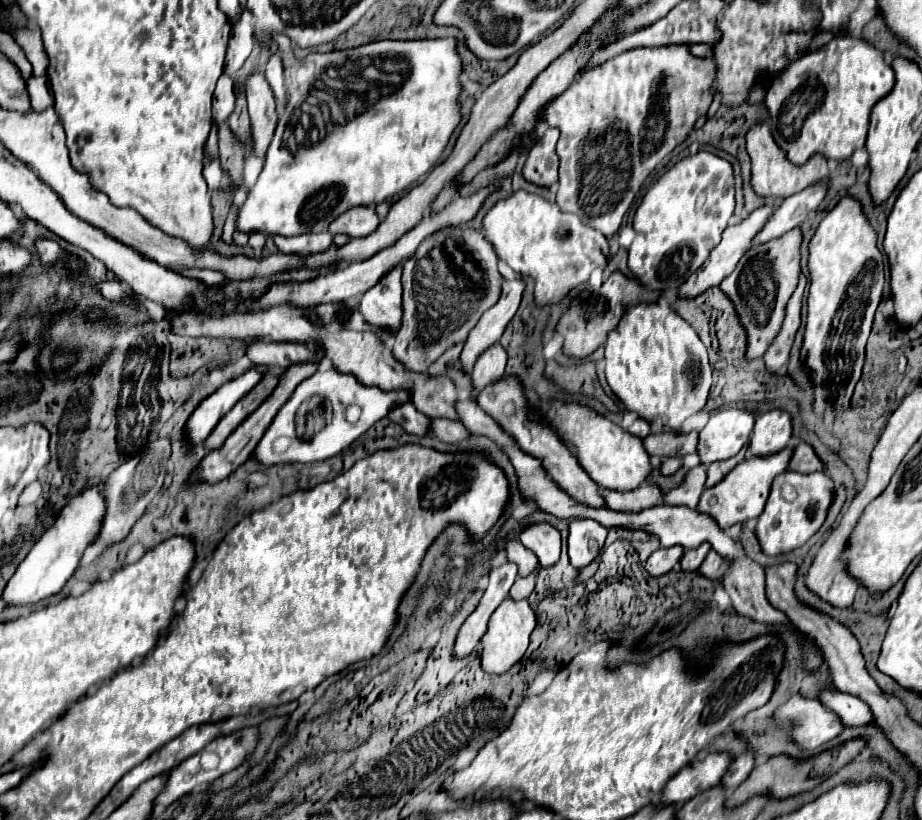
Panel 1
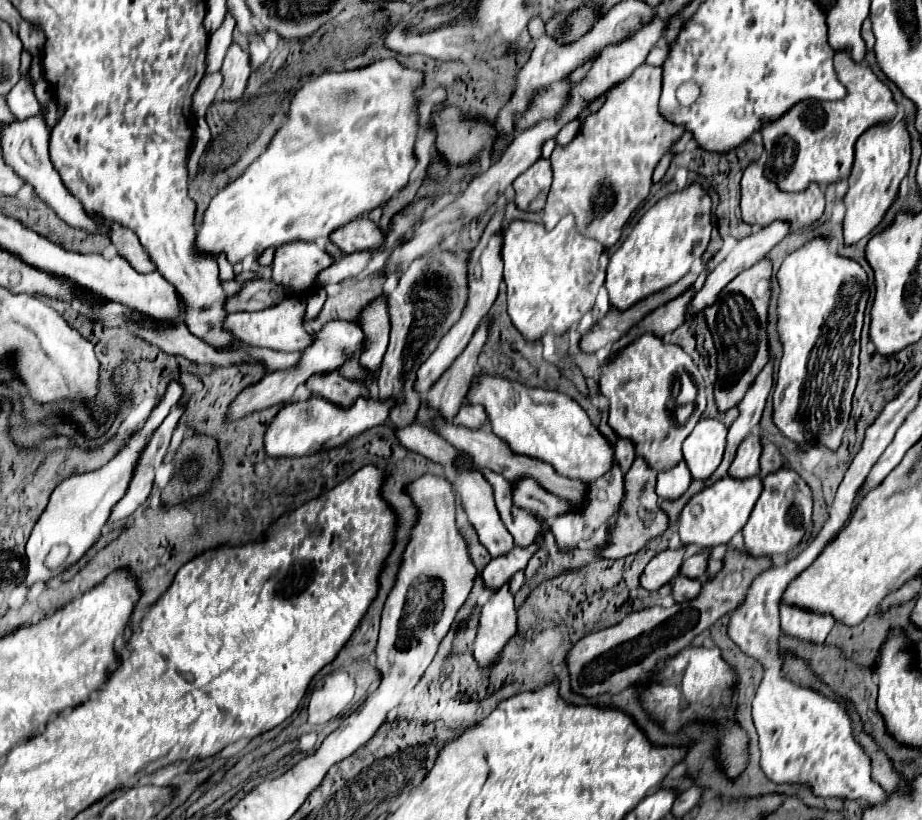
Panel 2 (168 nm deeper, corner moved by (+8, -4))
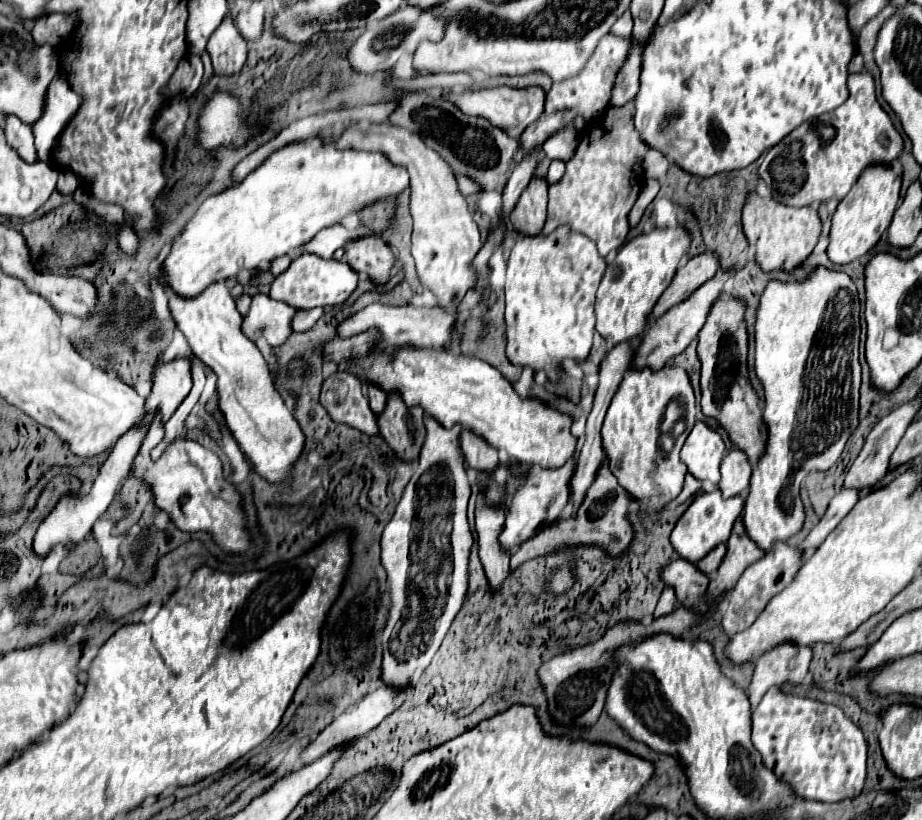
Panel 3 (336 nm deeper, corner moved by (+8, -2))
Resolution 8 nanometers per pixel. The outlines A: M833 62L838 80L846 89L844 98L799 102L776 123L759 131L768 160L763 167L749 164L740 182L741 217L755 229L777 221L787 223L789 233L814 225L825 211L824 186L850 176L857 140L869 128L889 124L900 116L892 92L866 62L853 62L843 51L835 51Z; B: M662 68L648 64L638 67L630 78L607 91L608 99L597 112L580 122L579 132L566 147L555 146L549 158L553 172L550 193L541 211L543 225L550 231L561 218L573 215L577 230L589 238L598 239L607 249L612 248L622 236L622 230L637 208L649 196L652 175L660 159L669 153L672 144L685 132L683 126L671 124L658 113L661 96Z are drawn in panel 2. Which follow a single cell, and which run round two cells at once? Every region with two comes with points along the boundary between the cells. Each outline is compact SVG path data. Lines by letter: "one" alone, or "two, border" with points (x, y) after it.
A: two, border (763, 167), (763, 173), (780, 189), (786, 192), (801, 192), (813, 183), (823, 186)
B: one

